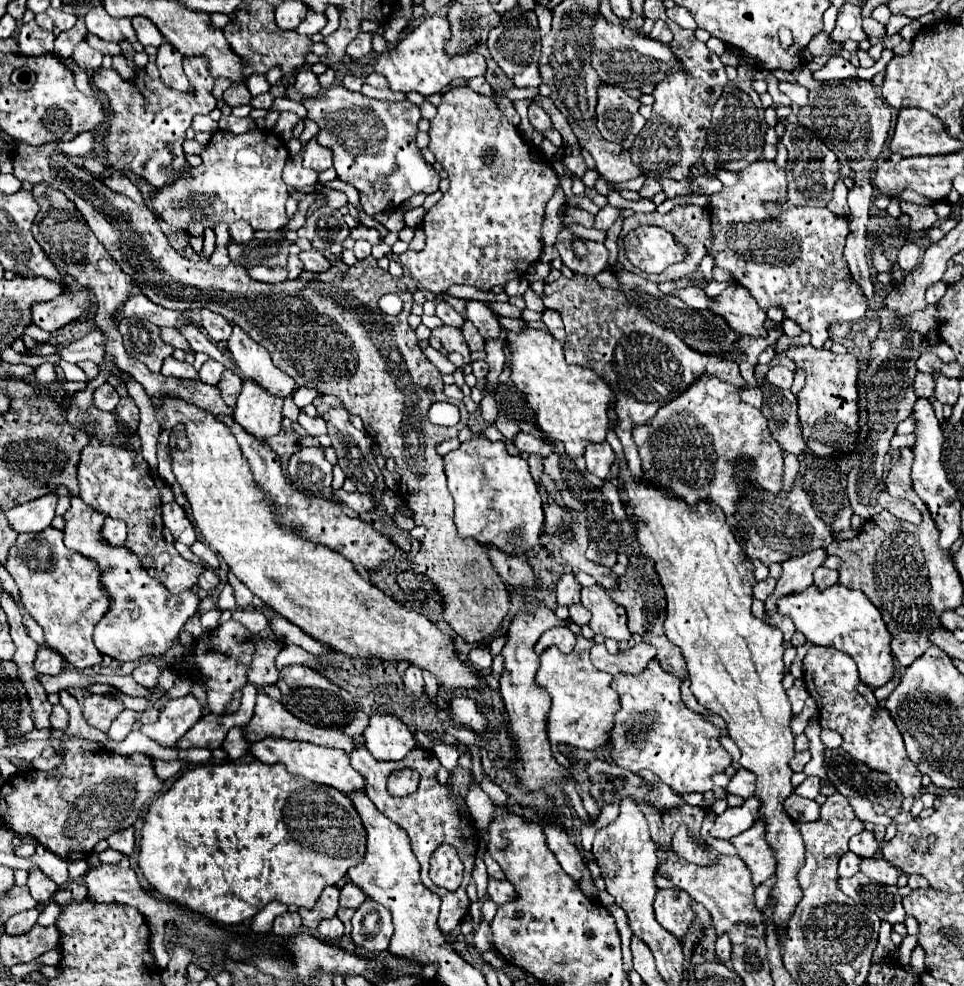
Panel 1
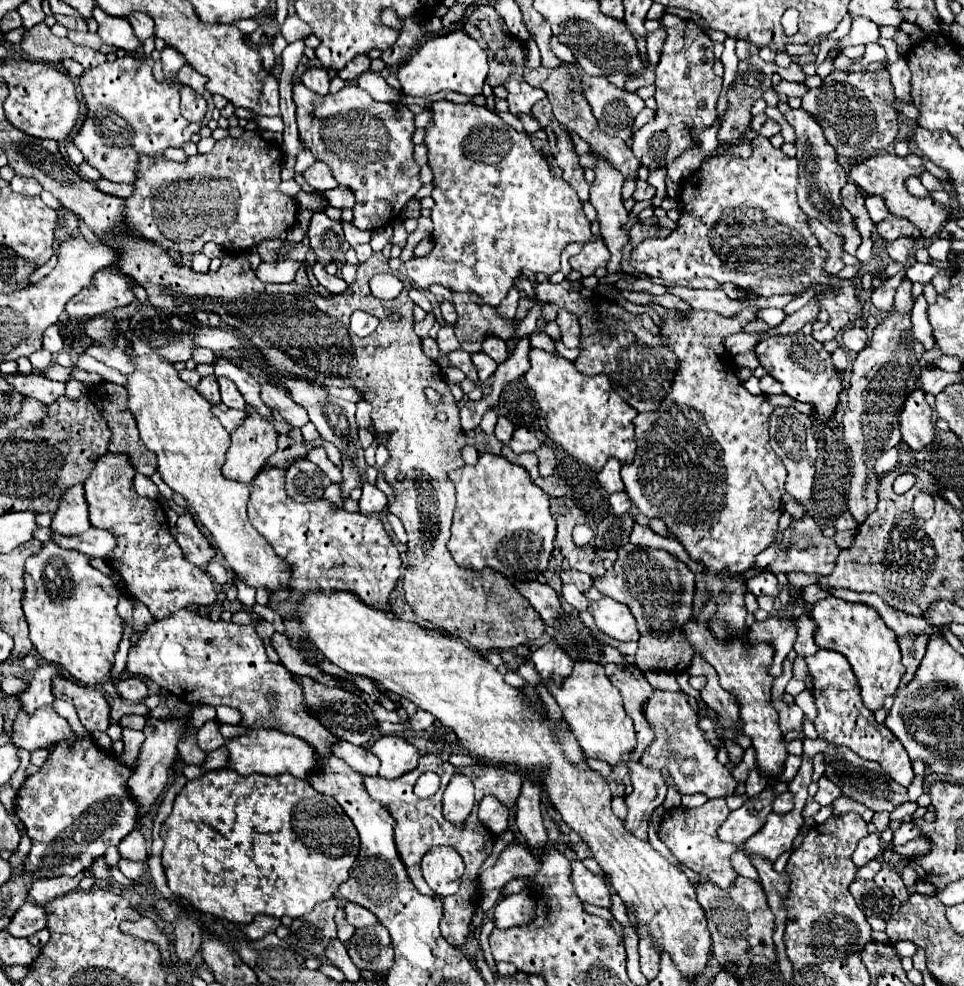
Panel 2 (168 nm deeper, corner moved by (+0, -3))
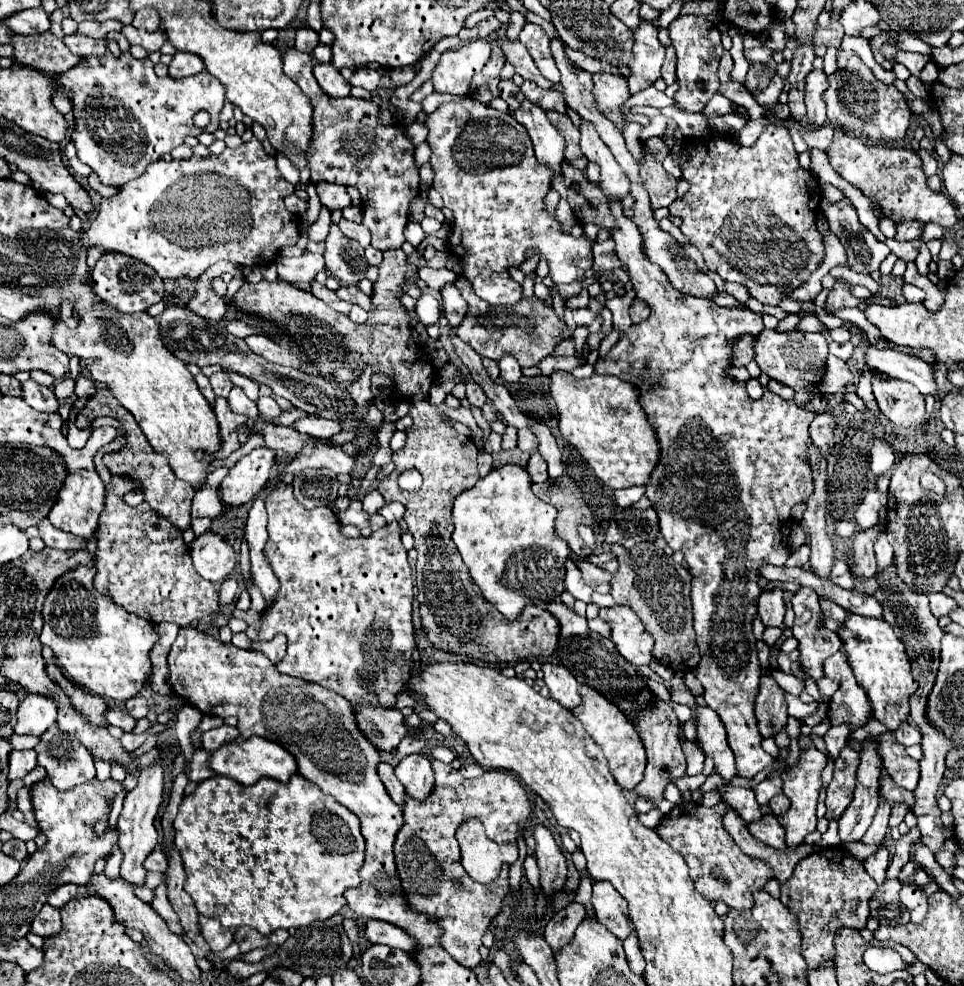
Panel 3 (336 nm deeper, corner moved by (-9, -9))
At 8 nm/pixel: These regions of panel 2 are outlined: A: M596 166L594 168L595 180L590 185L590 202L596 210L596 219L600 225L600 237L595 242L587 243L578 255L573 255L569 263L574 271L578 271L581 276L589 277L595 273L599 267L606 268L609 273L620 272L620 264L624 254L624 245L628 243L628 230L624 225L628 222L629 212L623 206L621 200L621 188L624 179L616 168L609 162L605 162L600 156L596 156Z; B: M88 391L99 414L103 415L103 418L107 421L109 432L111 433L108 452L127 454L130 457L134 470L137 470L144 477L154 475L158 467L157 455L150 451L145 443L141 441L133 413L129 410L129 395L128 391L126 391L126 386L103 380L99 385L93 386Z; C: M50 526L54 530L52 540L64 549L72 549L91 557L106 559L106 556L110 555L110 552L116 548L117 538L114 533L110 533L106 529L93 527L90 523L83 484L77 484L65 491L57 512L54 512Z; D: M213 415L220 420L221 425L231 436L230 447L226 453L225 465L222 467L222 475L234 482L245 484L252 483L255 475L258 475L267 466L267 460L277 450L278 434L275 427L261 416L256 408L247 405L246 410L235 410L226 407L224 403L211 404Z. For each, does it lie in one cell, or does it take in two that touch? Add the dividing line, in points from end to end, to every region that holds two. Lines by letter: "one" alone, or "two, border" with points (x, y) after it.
A: two, border (601, 237), (609, 251), (606, 267)
B: one
C: two, border (91, 526), (79, 534), (67, 537), (54, 532)
D: two, border (246, 410), (240, 423), (230, 434)

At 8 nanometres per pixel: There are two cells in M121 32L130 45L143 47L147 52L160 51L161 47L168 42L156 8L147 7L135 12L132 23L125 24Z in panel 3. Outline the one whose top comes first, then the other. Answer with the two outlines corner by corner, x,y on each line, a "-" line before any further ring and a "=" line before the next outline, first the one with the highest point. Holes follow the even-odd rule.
147,7
135,12
135,17
131,24
136,28
154,32
161,26
161,17
156,8
=
125,24
121,32
126,36
130,45
143,47
147,52
160,51
161,47
168,42
162,26
154,32
148,32
145,29
136,28
132,24

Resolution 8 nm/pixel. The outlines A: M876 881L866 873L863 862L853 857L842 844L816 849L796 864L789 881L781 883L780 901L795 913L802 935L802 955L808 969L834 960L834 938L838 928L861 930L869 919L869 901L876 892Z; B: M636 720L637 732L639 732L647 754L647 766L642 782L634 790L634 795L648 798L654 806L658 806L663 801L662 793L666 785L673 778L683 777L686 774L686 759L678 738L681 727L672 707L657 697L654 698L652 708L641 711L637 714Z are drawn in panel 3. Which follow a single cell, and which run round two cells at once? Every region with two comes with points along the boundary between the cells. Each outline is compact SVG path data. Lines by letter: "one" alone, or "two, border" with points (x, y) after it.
A: one
B: one

